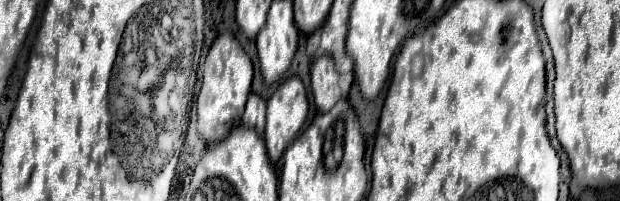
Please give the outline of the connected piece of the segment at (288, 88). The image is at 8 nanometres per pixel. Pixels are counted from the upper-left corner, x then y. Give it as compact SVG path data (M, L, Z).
M289 77L277 87L267 103L265 145L273 163L277 163L293 143L307 119L307 113L309 101L303 81L299 77Z

